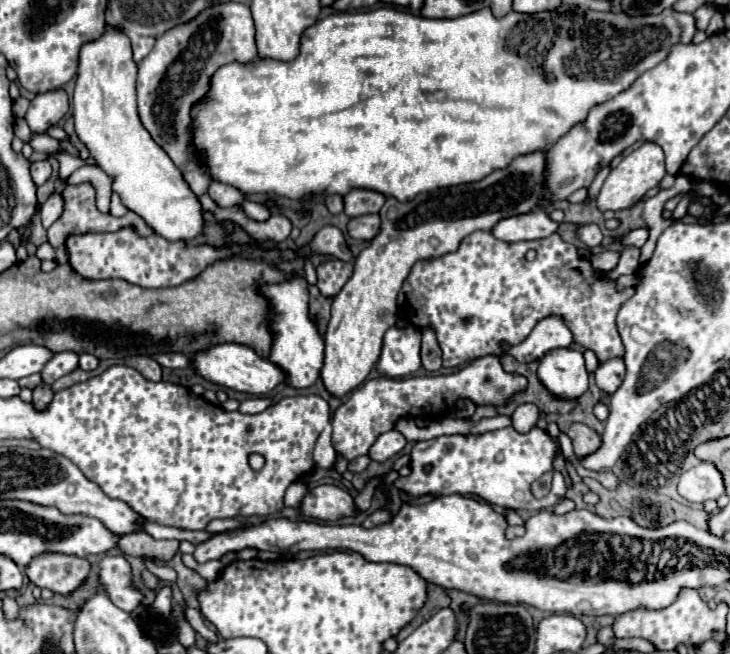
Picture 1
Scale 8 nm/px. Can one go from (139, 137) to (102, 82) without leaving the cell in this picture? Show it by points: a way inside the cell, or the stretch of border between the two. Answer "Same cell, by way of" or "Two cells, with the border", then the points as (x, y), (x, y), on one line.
Same cell, by way of (132, 132), (107, 92)

